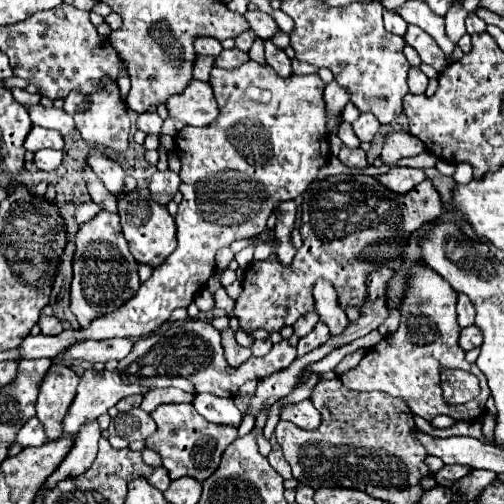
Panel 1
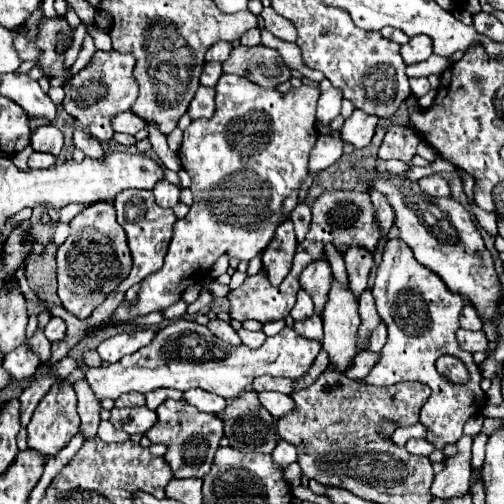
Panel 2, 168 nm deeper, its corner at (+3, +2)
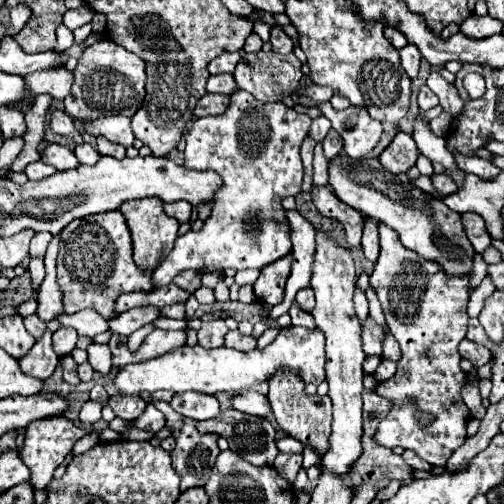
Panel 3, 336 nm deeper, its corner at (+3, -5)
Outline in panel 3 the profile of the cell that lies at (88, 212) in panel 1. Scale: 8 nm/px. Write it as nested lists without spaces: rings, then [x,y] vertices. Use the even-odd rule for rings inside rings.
[[[34,257],[34,259],[30,259],[28,269],[30,269],[30,273],[32,273],[34,287],[40,287],[40,283],[42,283],[42,279],[44,279],[44,259],[42,259],[42,257]]]

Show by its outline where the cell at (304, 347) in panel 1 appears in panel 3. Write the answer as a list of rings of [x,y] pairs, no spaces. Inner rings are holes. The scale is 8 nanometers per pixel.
[[[296,303],[290,307],[288,313],[292,317],[292,325],[300,325],[300,327],[306,327],[306,329],[316,329],[316,323],[314,323],[312,315],[306,313],[306,311],[302,311]]]

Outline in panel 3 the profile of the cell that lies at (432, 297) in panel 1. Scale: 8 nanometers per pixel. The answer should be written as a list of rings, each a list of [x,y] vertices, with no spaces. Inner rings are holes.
[[[380,223],[380,257],[370,275],[370,285],[382,303],[386,323],[392,335],[396,337],[396,341],[400,343],[400,351],[402,351],[396,375],[376,385],[378,395],[396,401],[396,409],[390,411],[388,417],[380,421],[380,427],[376,431],[376,443],[380,443],[382,447],[390,447],[390,449],[392,447],[414,449],[424,461],[432,465],[446,465],[448,457],[464,443],[466,423],[470,419],[470,409],[462,401],[462,389],[466,387],[468,375],[460,367],[462,357],[458,353],[458,343],[466,337],[468,319],[470,319],[466,313],[468,279],[448,277],[440,265],[426,261],[414,251],[406,249],[400,243],[396,231]],[[410,399],[416,399],[416,403],[412,405]],[[418,413],[428,413],[434,417],[434,421],[428,425],[420,425],[420,421],[416,419]]]

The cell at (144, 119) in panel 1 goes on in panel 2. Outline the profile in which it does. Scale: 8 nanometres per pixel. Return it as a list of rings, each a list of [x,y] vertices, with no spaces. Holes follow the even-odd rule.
[[[120,112],[118,116],[112,118],[112,128],[114,132],[126,132],[126,134],[136,134],[138,130],[146,128],[146,124],[132,112]]]

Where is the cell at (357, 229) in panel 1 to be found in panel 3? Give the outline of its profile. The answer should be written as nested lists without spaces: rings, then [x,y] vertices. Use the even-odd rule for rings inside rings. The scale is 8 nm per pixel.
[[[432,175],[430,177],[432,179],[432,185],[434,185],[434,189],[436,189],[436,195],[440,195],[440,197],[444,197],[444,195],[452,195],[458,187],[456,187],[456,183],[448,177],[448,175]]]

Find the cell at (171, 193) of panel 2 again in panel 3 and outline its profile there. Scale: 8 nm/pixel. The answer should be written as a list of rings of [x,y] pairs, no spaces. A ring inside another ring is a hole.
[[[176,201],[176,203],[166,203],[164,211],[172,215],[179,223],[189,222],[191,219],[192,205],[188,201]]]

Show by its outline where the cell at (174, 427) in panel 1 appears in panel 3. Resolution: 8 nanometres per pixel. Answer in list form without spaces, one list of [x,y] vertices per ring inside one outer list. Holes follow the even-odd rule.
[[[154,403],[154,405],[166,415],[166,427],[172,431],[172,437],[176,439],[176,447],[174,447],[174,451],[172,451],[170,455],[172,455],[172,467],[176,469],[176,473],[178,473],[180,479],[182,479],[180,491],[206,485],[208,479],[210,479],[212,467],[214,467],[214,463],[216,463],[216,457],[218,457],[218,453],[220,453],[218,443],[216,443],[216,441],[218,441],[218,435],[196,431],[196,423],[198,423],[198,421],[188,419],[188,417],[172,411],[172,407],[170,407],[168,403]]]

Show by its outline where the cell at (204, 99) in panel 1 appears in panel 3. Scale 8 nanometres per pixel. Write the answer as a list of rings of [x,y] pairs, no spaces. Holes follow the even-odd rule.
[[[206,93],[196,109],[194,109],[194,115],[196,117],[208,117],[208,115],[220,115],[224,113],[228,107],[228,95],[214,95],[214,93]]]

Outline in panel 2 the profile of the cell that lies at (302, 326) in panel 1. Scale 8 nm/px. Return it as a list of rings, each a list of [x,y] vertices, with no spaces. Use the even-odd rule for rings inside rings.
[[[304,290],[298,292],[298,300],[296,300],[296,304],[294,304],[294,308],[292,308],[290,314],[292,314],[294,320],[308,318],[308,316],[314,314],[314,302],[312,302],[312,298],[308,296],[308,292],[304,292]]]

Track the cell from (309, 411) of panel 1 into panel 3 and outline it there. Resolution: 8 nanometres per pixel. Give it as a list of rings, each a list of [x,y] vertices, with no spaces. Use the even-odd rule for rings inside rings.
[[[246,391],[240,393],[232,399],[232,407],[250,415],[258,415],[258,417],[268,417],[272,413],[272,407],[268,403],[268,397],[256,391]]]

